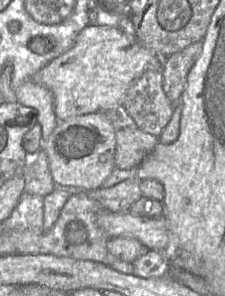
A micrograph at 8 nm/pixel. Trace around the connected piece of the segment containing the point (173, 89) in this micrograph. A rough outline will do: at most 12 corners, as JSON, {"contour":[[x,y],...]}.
{"contour":[[203,40],[163,58],[163,90],[181,99]]}

